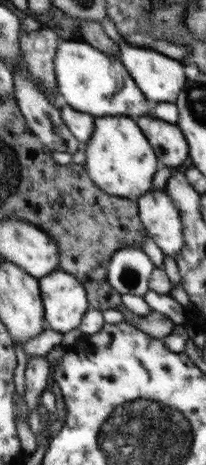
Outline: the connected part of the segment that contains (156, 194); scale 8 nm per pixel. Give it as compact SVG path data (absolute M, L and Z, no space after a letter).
M165 188L150 189L137 199L139 218L164 255L175 257L183 246L183 225L178 208Z

